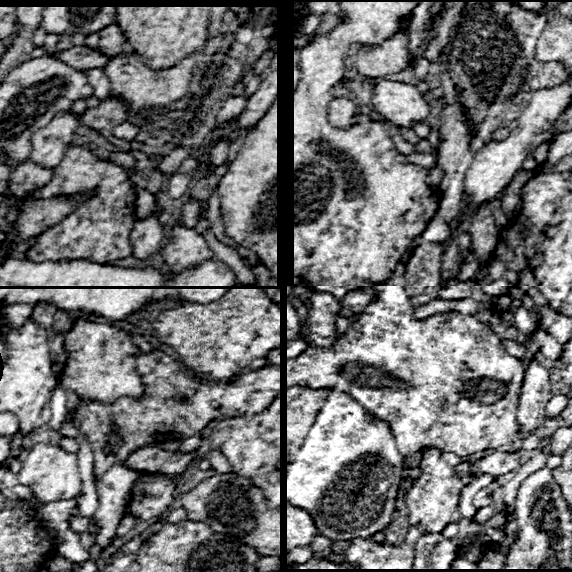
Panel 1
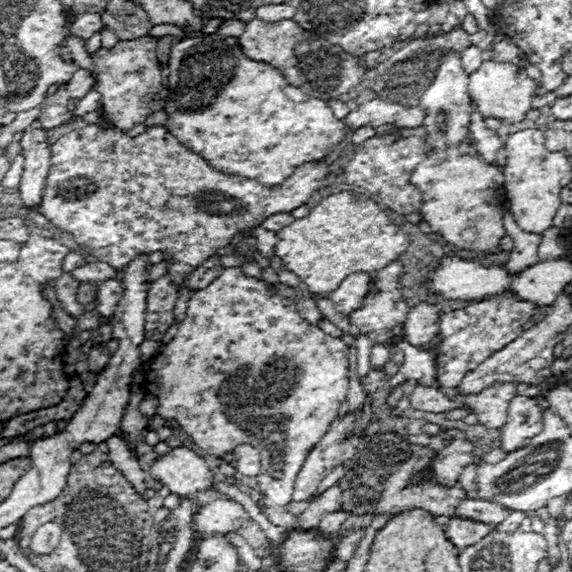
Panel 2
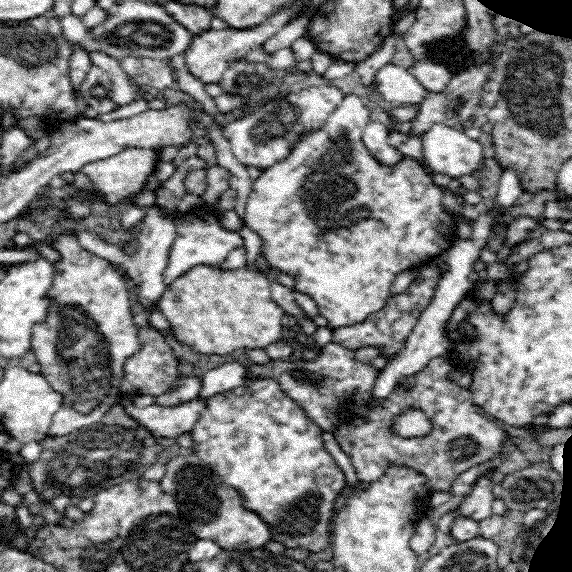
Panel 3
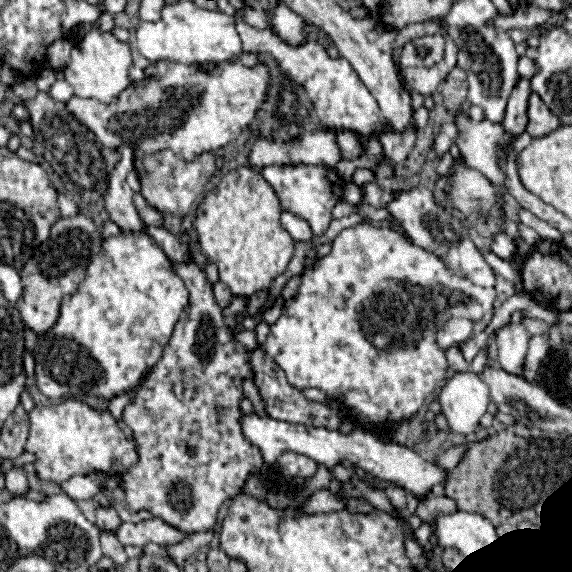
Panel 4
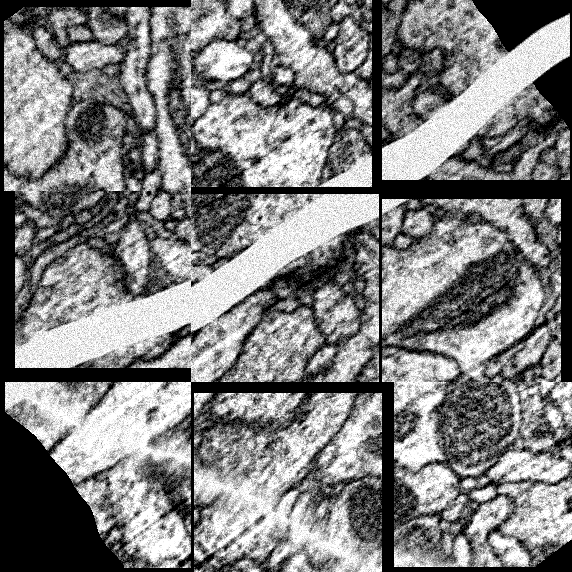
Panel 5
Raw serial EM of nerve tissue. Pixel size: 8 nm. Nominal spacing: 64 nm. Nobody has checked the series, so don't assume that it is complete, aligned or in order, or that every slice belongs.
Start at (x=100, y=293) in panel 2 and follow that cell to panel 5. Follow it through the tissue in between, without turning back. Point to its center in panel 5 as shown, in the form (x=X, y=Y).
(x=418, y=223)

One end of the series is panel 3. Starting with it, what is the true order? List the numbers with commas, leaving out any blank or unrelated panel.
3, 4, 2, 1, 5

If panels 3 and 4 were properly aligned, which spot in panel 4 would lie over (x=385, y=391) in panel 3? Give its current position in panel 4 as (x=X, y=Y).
(x=212, y=410)

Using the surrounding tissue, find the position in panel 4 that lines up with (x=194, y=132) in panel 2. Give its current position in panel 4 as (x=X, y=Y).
(x=130, y=373)

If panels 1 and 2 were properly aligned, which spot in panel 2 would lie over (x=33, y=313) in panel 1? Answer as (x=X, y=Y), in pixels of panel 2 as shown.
(x=531, y=250)

